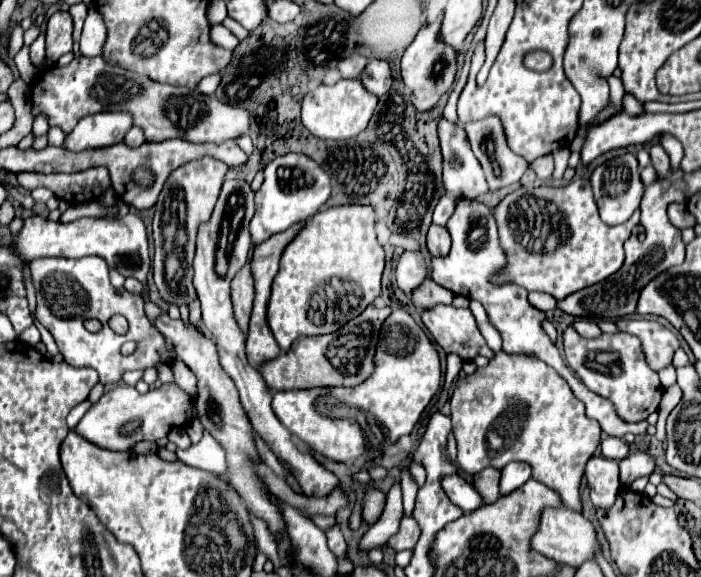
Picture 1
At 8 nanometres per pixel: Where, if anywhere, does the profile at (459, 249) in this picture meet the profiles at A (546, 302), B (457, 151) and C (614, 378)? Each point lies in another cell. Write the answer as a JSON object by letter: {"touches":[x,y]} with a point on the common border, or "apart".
{"A":{"touches":[534,306]},"B":{"touches":[468,198]},"C":{"touches":[600,395]}}

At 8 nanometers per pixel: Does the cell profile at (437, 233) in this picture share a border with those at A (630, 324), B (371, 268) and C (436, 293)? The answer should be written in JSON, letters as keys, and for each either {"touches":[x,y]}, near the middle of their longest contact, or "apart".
{"A":"apart","B":"apart","C":"apart"}

